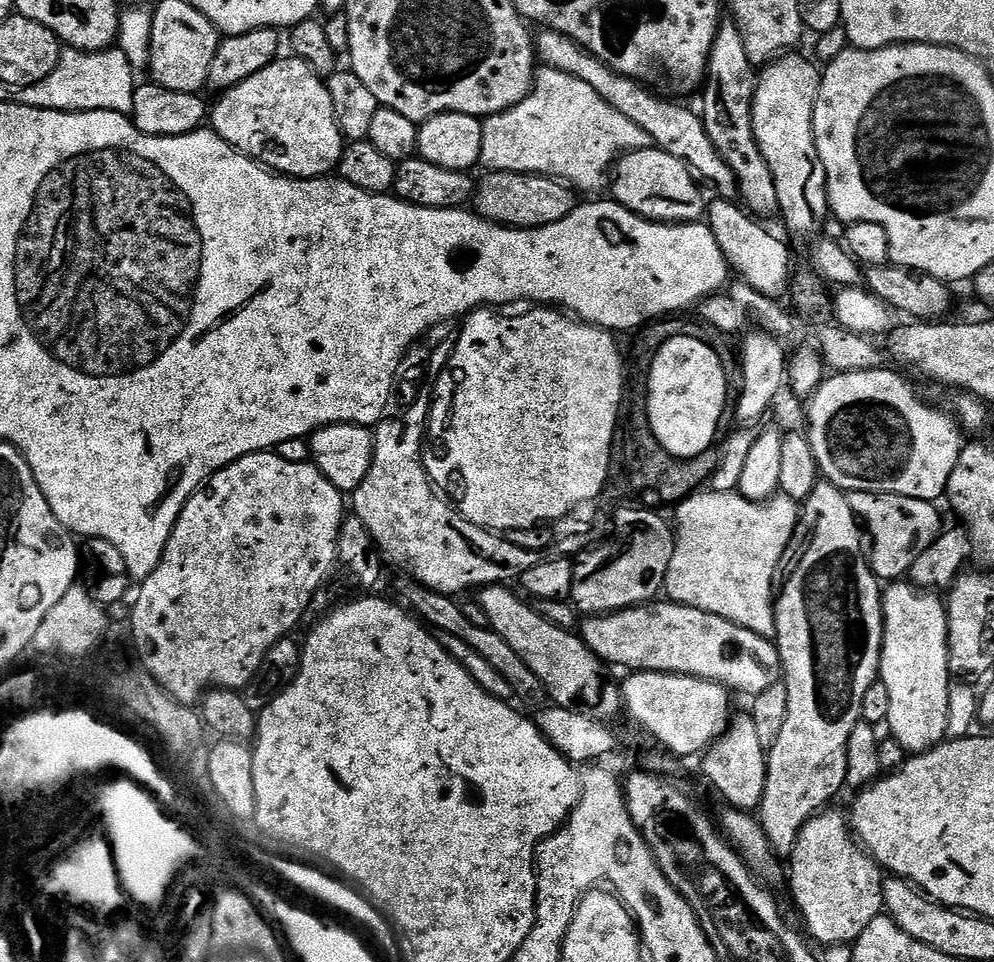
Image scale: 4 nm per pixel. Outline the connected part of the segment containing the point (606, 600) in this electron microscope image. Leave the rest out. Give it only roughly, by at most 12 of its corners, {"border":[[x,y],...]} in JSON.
{"border":[[656,512],[616,516],[620,552],[572,570],[571,603],[621,612],[661,595],[676,534]]}

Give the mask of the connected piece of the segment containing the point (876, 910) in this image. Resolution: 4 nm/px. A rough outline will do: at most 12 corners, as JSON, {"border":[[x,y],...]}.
{"border":[[821,810],[790,857],[820,943],[853,945],[885,911],[882,869],[847,815]]}

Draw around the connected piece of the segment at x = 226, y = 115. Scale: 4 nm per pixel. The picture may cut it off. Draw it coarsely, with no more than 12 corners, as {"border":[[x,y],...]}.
{"border":[[277,58],[219,93],[210,128],[281,176],[324,178],[346,141],[327,83]]}

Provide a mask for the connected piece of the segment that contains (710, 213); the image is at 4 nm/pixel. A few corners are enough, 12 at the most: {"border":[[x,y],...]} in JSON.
{"border":[[716,198],[706,223],[729,269],[780,300],[788,248],[739,203]]}

